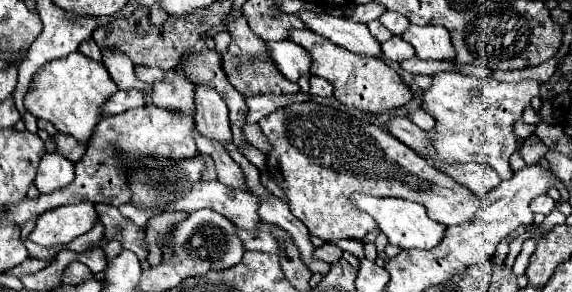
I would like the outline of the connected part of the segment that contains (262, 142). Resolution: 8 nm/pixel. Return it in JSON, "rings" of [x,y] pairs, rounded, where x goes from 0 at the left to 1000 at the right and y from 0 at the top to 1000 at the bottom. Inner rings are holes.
{"rings":[[[430,421],[425,435],[425,459],[430,479],[455,514],[462,527],[469,527],[474,517],[476,503],[469,486],[465,466],[458,455],[458,445],[451,421],[437,425]]]}

